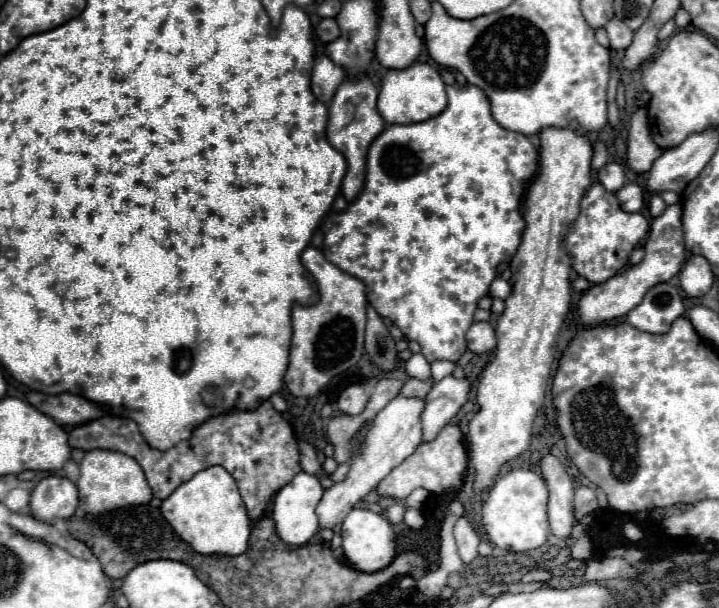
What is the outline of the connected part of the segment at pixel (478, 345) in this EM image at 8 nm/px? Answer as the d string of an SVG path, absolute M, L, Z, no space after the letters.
M473 322L467 330L467 348L473 354L485 354L495 348L495 330L489 322Z

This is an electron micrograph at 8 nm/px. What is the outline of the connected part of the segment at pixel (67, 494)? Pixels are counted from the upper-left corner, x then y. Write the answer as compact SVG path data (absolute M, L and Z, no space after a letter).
M63 476L43 478L31 492L31 514L37 520L51 522L53 518L71 518L77 508L77 486Z

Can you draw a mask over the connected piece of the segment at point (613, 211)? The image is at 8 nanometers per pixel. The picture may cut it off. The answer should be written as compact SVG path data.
M595 182L581 200L579 216L569 224L565 250L573 258L573 270L579 276L587 278L591 284L601 284L629 264L631 250L645 238L647 230L649 222L643 214L621 210L617 196L609 194L599 182Z

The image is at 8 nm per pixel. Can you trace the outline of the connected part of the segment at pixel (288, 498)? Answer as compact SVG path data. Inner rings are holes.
M299 472L287 486L283 486L275 494L275 498L273 498L273 520L275 520L277 534L281 536L281 540L285 544L303 546L311 540L311 536L315 536L319 532L319 522L317 522L315 508L317 508L321 496L323 496L321 482L307 472Z

